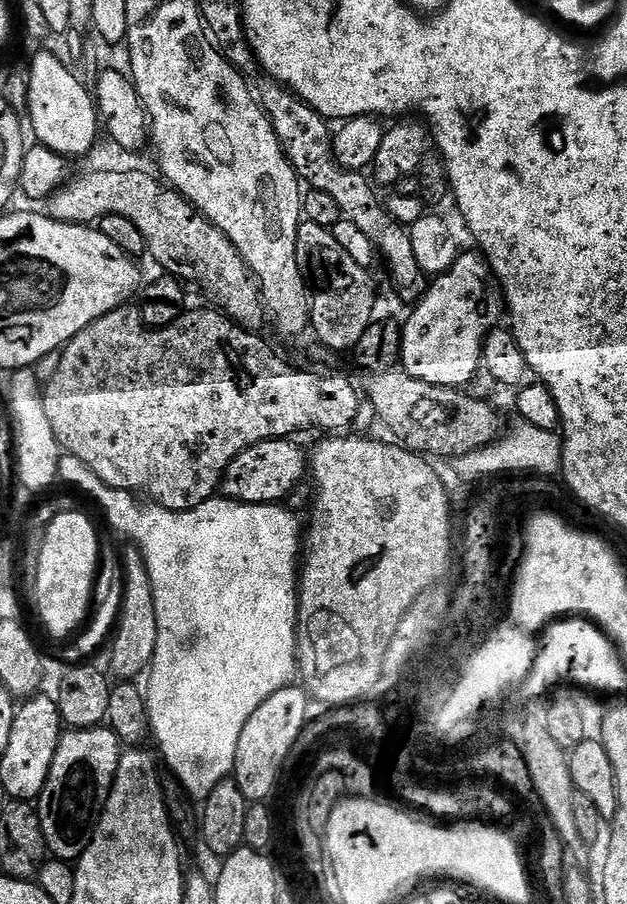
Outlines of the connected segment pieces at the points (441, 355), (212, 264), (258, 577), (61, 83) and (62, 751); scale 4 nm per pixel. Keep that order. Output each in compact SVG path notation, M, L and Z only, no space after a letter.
M461 251L456 257L454 266L450 272L443 276L435 277L423 289L423 295L415 302L408 321L402 324L402 346L400 347L400 364L403 371L409 372L414 378L422 382L430 382L434 386L443 388L463 389L469 382L471 375L482 364L480 351L484 345L484 338L491 328L501 323L502 316L502 292L498 287L498 281L492 275L492 268L479 251Z
M85 171L84 176L65 183L59 192L48 197L47 215L53 220L61 220L63 224L85 226L95 225L102 217L110 214L130 218L130 222L134 222L134 226L138 226L142 233L147 255L152 255L164 267L162 269L167 275L175 276L181 282L197 284L228 319L235 320L245 329L260 330L266 324L264 300L260 297L256 277L242 254L238 254L238 250L221 228L215 228L175 188L161 182L155 175L152 177L149 172Z
M64 454L64 455L61 455L61 458L60 458L60 470L59 470L59 473L58 473L58 476L59 476L59 479L60 479L60 480L61 480L61 481L63 481L63 480L65 480L65 482L66 482L66 483L68 483L68 484L77 484L77 486L78 486L78 487L80 487L80 488L81 488L81 490L82 490L82 491L84 491L84 492L89 492L89 494L90 494L90 495L92 495L92 496L93 496L93 498L94 498L94 499L96 499L96 500L97 500L97 502L98 502L98 503L100 503L100 504L101 504L101 506L102 506L102 507L104 507L104 512L105 512L105 514L106 514L106 515L108 515L108 520L109 520L109 522L110 522L110 523L112 523L112 524L113 524L113 526L114 526L114 527L116 527L116 528L117 528L117 530L118 530L118 531L120 531L120 532L121 532L121 534L122 534L122 535L124 535L124 536L133 536L133 538L134 538L134 539L136 539L136 540L133 540L133 541L134 541L134 544L135 544L135 547L137 547L137 548L139 548L139 550L140 550L140 553L142 553L142 554L143 554L143 555L144 555L144 565L145 565L145 566L146 566L146 570L147 570L147 571L148 571L148 573L149 573L149 574L150 574L150 582L151 582L151 583L152 583L152 589L153 589L153 590L154 590L154 610L155 610L155 611L156 611L156 614L157 614L157 616L158 616L158 646L157 646L157 647L156 647L156 649L155 649L155 650L154 650L154 658L153 658L153 659L152 659L152 667L151 667L151 668L149 668L149 669L148 669L148 671L147 671L147 673L146 673L146 681L147 681L147 680L148 680L148 688L147 688L147 687L146 687L146 703L147 703L147 706L148 706L148 726L149 726L149 729L150 729L150 732L151 732L151 735L152 735L152 736L153 736L153 737L154 737L154 740L155 740L155 736L156 736L156 744L157 744L157 746L158 746L158 747L160 747L160 752L161 752L161 753L160 753L160 752L159 752L159 755L160 755L160 756L161 756L161 757L162 757L162 760L163 760L163 756L162 756L162 755L164 755L164 760L165 760L165 762L166 762L166 763L168 763L168 768L169 768L169 770L170 770L170 771L172 771L172 772L169 772L169 773L171 773L171 775L172 775L172 776L173 776L173 777L174 777L174 778L175 778L175 780L177 780L177 782L179 782L179 784L180 784L180 785L181 785L181 786L182 786L182 787L184 787L184 791L185 791L185 793L187 793L187 795L188 795L188 796L189 796L189 797L192 797L192 798L203 798L203 797L206 797L206 796L208 796L208 795L209 795L209 794L210 794L210 790L214 790L214 786L218 786L218 782L222 782L222 781L223 781L223 780L227 780L227 779L229 779L229 777L231 777L231 776L232 776L232 775L233 775L233 772L234 772L234 769L235 769L235 767L236 767L236 755L237 755L237 754L238 754L238 738L242 738L242 730L243 730L243 729L244 729L244 727L246 727L246 722L250 722L250 714L254 714L254 710L258 710L258 706L262 706L262 702L266 702L266 698L270 698L270 694L274 694L274 693L275 693L275 692L277 692L277 691L278 691L278 690L282 690L282 689L283 689L283 688L287 688L287 687L289 687L289 685L291 685L291 684L292 684L292 683L293 683L293 681L295 681L295 680L292 680L292 679L294 679L294 678L295 678L295 679L297 679L297 676L298 676L298 665L297 665L297 663L296 663L296 634L297 634L297 631L298 631L298 565L299 565L299 564L300 564L300 563L301 563L301 560L302 560L302 524L301 524L301 528L300 528L300 524L299 524L299 522L298 522L298 521L296 521L296 520L299 520L299 519L298 519L298 516L297 516L297 513L295 513L295 512L291 512L291 511L289 511L289 510L288 510L288 508L286 508L286 507L284 507L284 506L277 506L277 505L276 505L276 504L241 504L241 503L240 503L240 501L238 501L238 500L229 500L229 499L227 499L227 498L213 498L213 499L211 499L211 500L208 500L208 501L206 501L206 502L205 502L205 503L204 503L204 504L203 504L203 505L202 505L202 506L198 506L198 507L197 507L197 508L195 508L195 509L194 509L194 510L190 510L190 511L189 511L189 512L171 512L171 511L170 511L170 510L166 510L166 509L165 509L165 508L161 508L161 507L159 507L159 506L147 506L147 507L148 507L148 508L143 508L143 506L142 506L142 505L140 505L140 504L139 504L139 502L140 502L140 503L141 503L141 501L140 501L140 500L139 500L139 499L137 499L137 497L136 497L136 496L135 496L135 495L133 495L133 493L131 493L131 492L122 492L122 491L120 491L120 489L119 489L119 488L111 488L111 486L109 486L109 485L108 485L108 484L103 484L103 482L102 482L102 481L100 481L100 479L99 479L99 478L97 478L97 476L96 476L96 475L94 475L94 473L92 473L92 472L91 472L91 471L90 471L90 469L89 469L89 468L87 468L87 467L86 467L86 465L85 465L85 464L83 464L83 463L82 463L82 462L78 462L78 458L74 458L74 457L73 457L73 456L69 456L69 455L67 455L67 454Z
M40 52L33 58L28 68L28 106L26 116L32 119L32 128L43 147L58 153L65 158L79 156L84 158L91 151L98 139L98 113L96 102L91 91L84 89L84 84L52 52Z
M107 726L74 728L61 735L46 786L38 797L44 842L55 859L75 862L90 846L118 774L121 751L120 739Z

